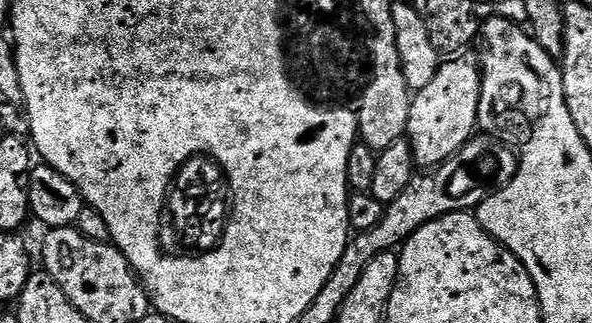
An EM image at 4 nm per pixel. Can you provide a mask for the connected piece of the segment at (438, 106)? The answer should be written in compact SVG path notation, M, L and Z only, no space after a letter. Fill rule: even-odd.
M460 53L440 62L433 81L414 92L405 136L411 146L416 168L434 169L453 157L476 134L479 126L479 102L483 92L483 72L478 54Z

